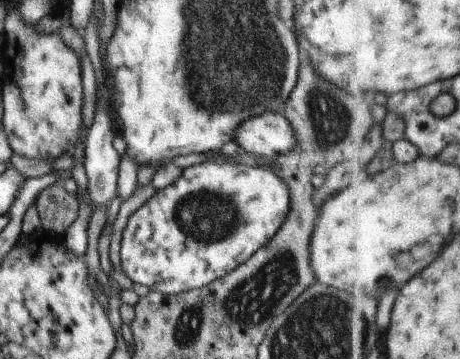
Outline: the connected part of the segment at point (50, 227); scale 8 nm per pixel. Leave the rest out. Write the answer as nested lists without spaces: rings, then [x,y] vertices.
[[[61,182],[43,188],[34,203],[44,232],[62,234],[76,220],[76,195],[67,193]]]

